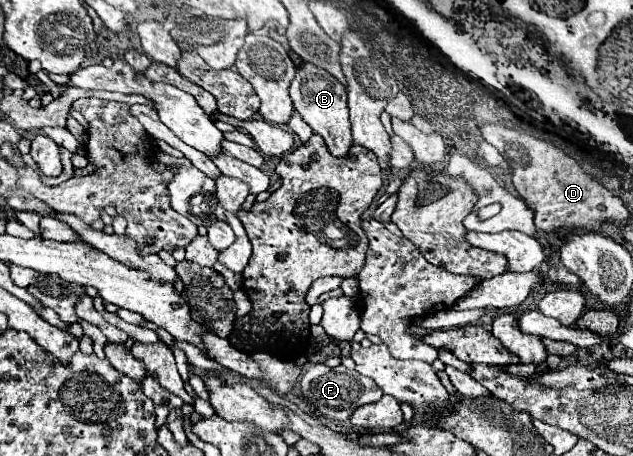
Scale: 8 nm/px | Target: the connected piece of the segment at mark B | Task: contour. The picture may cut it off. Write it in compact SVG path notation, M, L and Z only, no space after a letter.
M305 63L297 69L295 79L291 81L291 99L295 111L303 117L303 121L313 129L313 133L321 135L329 147L329 153L335 157L343 157L349 153L353 145L351 127L349 127L349 109L347 109L347 91L345 87L327 71Z

